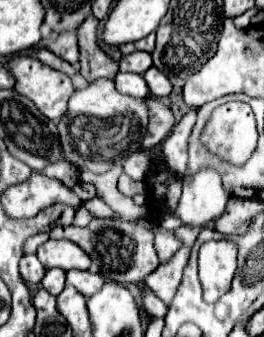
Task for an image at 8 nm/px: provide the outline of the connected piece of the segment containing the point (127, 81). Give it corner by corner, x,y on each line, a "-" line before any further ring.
119,72
115,76
115,84
117,84
117,90
127,94
127,96
135,96
135,98
141,98
141,100
145,100
149,96
147,82
139,74
121,74

